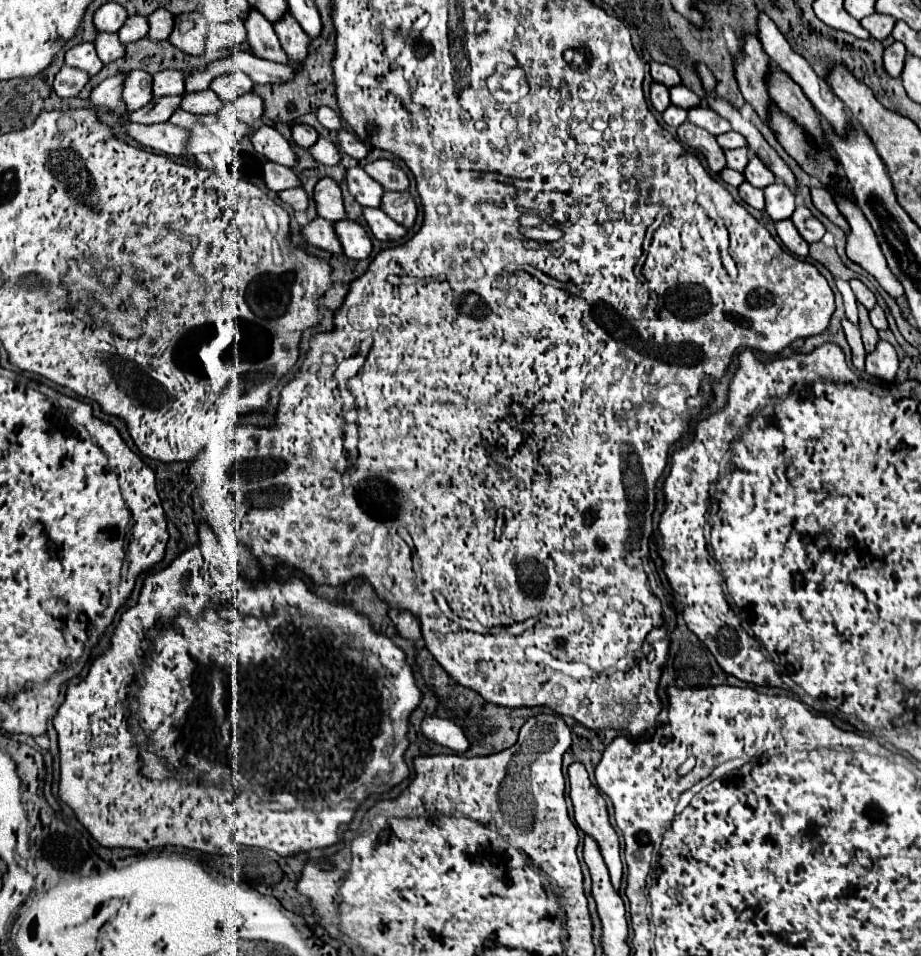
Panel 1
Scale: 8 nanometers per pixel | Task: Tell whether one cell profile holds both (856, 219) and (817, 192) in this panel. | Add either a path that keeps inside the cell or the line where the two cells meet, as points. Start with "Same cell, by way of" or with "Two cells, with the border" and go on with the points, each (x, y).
Two cells, with the border (830, 189), (837, 206), (850, 224), (850, 230), (847, 234)

